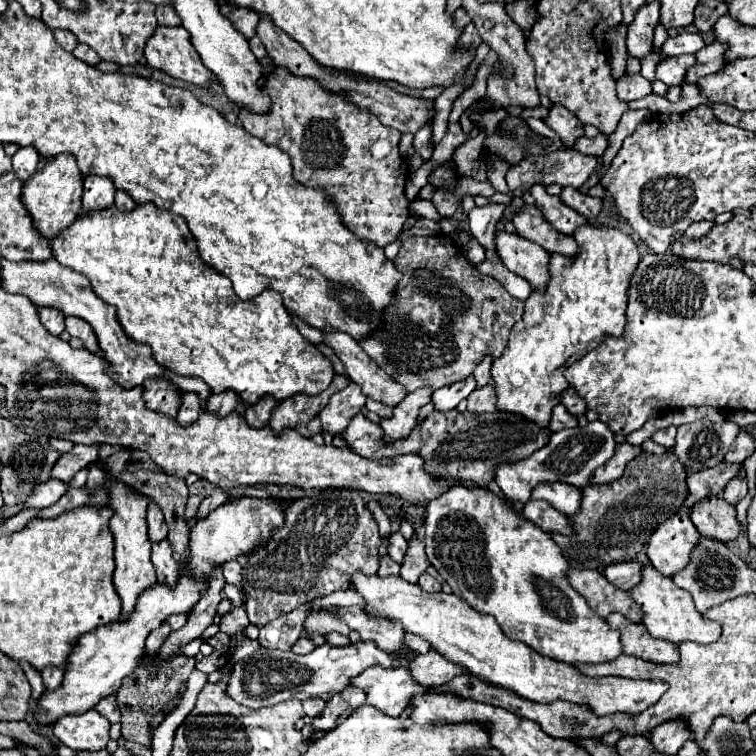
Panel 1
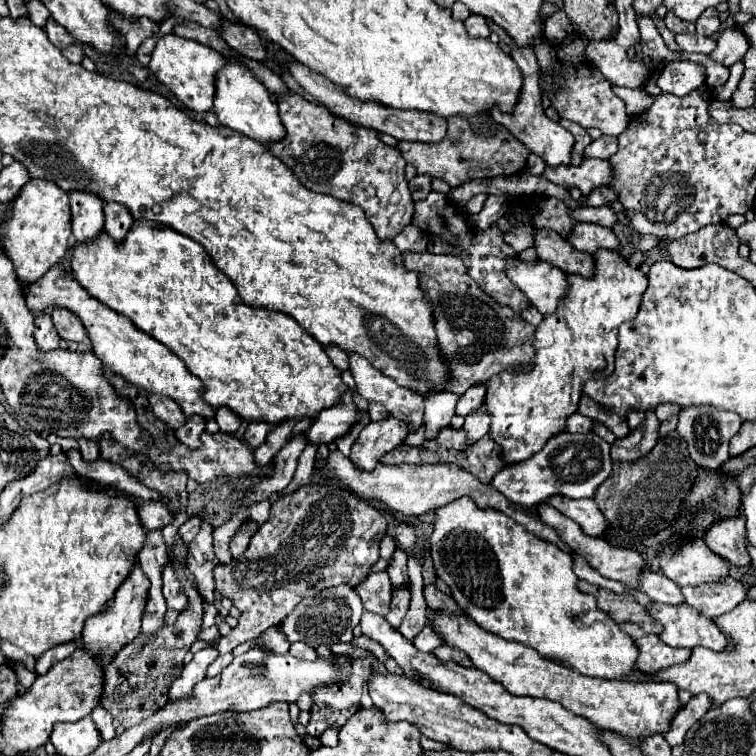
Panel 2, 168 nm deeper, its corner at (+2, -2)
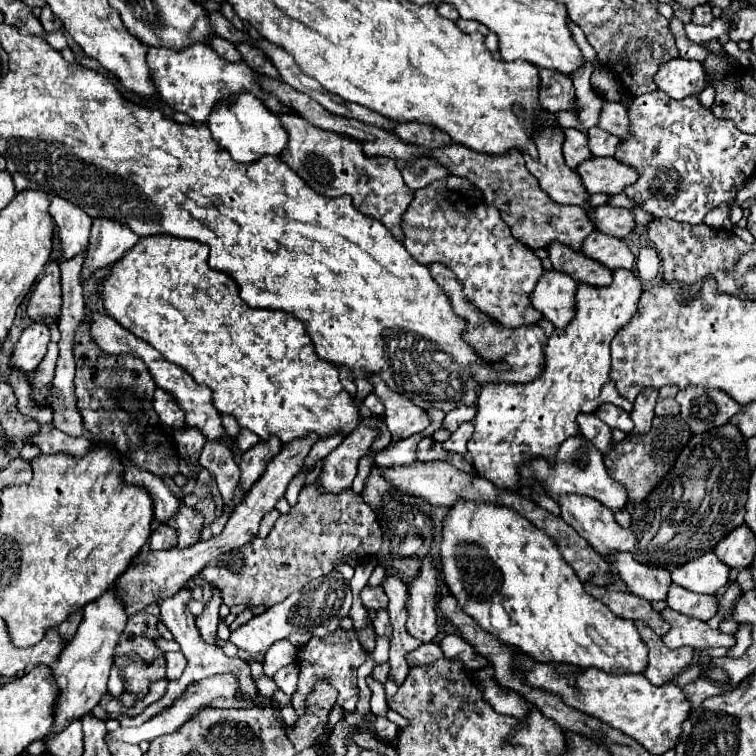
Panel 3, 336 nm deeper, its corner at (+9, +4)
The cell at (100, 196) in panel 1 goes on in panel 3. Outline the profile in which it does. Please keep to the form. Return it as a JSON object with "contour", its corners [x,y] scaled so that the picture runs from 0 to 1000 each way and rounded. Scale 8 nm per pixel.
{"contour":[[[71,262],[66,270],[66,286],[77,302],[85,344],[93,344],[116,328],[122,291],[103,272],[95,272],[95,267],[85,262]]]}

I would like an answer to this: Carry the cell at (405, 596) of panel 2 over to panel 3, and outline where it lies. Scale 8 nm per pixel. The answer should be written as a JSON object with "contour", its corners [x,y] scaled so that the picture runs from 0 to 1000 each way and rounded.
{"contour":[[[497,810],[497,817],[495,817],[495,836],[500,841],[516,841],[519,839],[519,828],[516,828],[516,820],[513,820],[513,810]]]}

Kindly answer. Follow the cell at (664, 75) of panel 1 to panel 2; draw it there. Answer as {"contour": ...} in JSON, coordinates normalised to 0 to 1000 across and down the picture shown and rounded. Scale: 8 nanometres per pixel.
{"contour":[[[885,82],[869,106],[869,114],[877,122],[893,124],[893,127],[906,127],[917,119],[922,119],[933,108],[933,90],[917,82]]]}

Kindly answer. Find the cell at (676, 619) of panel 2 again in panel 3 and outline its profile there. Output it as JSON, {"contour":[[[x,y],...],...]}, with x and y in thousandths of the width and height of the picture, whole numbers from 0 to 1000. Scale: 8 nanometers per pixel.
{"contour":[[[878,807],[873,812],[889,828],[886,836],[881,841],[876,841],[878,852],[889,860],[902,857],[902,854],[913,854],[921,860],[944,857],[944,854],[968,857],[974,852],[974,844],[968,839],[942,833],[934,823],[929,823],[923,817],[915,817],[915,815],[892,810],[892,807]]]}

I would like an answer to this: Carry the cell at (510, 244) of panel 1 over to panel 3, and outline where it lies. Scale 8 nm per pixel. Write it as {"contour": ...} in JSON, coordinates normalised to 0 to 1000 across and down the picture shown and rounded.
{"contour":[[[738,357],[720,360],[704,386],[704,402],[709,402],[709,410],[714,410],[733,434],[743,437],[759,421],[762,378],[765,376],[751,368],[751,362],[741,362]]]}

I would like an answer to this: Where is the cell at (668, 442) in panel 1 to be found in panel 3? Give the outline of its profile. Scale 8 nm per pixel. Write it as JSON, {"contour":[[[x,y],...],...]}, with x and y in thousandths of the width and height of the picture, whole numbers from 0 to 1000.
{"contour":[[[873,526],[868,534],[868,548],[870,550],[894,550],[899,545],[899,537],[892,526]]]}

